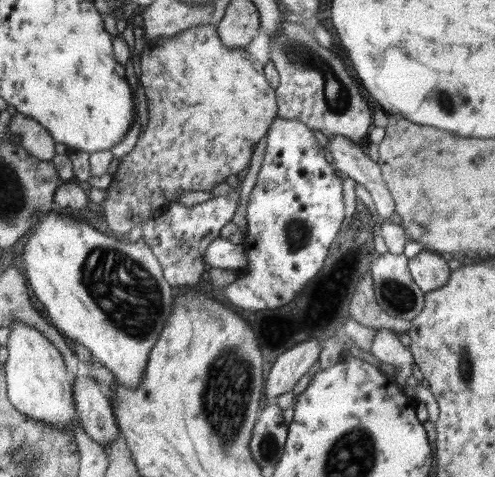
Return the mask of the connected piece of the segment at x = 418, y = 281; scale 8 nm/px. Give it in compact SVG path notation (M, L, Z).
M430 250L420 251L408 259L408 268L414 283L424 293L444 287L452 271L448 267L451 259L453 259L452 253L449 252L439 254Z

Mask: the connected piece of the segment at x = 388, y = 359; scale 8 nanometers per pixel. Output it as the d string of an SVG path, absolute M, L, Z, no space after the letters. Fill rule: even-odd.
M386 328L376 329L376 335L372 341L370 354L380 363L390 364L400 369L398 383L402 384L404 378L412 375L412 367L415 361L412 352L407 346L400 343L398 336Z

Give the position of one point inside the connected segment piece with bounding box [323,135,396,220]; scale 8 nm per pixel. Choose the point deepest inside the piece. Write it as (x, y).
(350, 161)

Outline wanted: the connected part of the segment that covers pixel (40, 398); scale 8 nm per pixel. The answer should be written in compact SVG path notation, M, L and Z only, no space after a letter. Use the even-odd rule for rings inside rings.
M20 320L11 322L7 328L10 334L6 344L8 360L4 368L8 400L18 412L33 420L73 432L73 419L78 419L78 414L74 410L72 380L60 352L42 333Z

